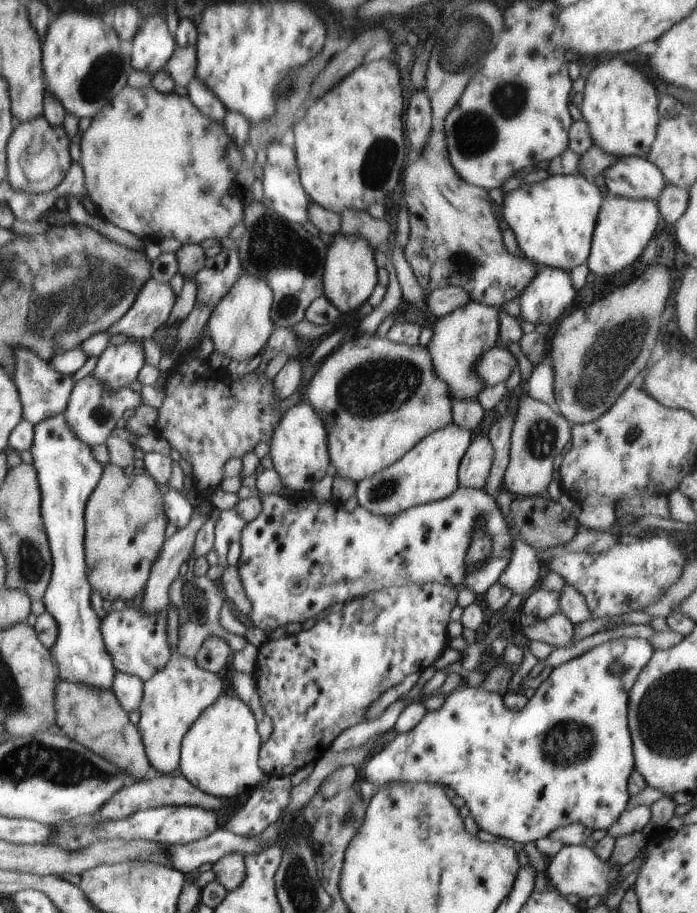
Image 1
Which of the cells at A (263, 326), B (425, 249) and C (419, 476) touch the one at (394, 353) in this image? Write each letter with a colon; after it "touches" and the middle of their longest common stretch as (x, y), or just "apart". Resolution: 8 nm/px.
A: apart
B: apart
C: touches (404, 453)

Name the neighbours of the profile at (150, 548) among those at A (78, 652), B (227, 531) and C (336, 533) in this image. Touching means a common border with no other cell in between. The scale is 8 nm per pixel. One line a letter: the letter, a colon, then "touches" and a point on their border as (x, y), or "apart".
A: touches (84, 529)
B: apart
C: apart

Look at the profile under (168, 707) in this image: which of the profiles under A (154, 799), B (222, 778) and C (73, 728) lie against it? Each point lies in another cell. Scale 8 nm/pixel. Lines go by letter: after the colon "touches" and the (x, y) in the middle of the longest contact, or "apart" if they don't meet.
A: touches (162, 772)
B: touches (189, 727)
C: touches (143, 745)

